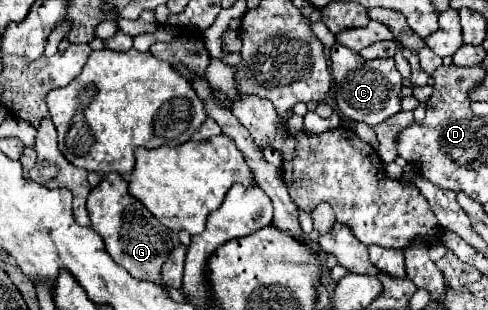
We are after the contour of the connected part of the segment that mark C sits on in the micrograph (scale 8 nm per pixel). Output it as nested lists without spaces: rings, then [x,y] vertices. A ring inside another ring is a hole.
[[[342,44],[330,48],[330,72],[334,78],[334,98],[342,116],[360,120],[370,126],[378,126],[396,112],[400,112],[402,100],[402,76],[396,70],[394,58],[384,60],[362,60],[360,54],[352,52]]]

